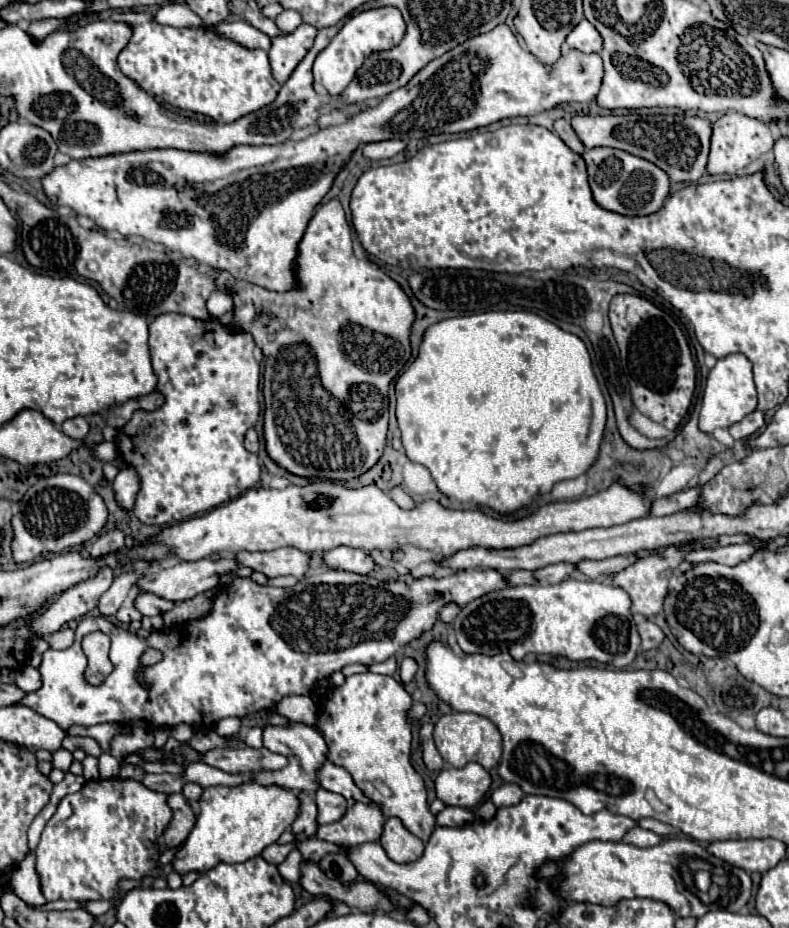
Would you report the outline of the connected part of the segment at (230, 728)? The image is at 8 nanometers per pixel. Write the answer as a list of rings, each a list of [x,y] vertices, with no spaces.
[[[228,717],[216,723],[216,733],[222,737],[232,737],[240,731],[240,727],[242,727],[242,721],[238,717]]]

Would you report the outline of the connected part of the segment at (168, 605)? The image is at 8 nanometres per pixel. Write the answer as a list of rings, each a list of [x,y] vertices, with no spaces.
[[[142,591],[142,593],[138,593],[138,595],[134,597],[134,607],[136,607],[142,615],[160,615],[162,611],[172,609],[174,603],[168,601],[168,599],[164,599],[164,597],[158,597],[158,595],[154,595],[154,593]]]

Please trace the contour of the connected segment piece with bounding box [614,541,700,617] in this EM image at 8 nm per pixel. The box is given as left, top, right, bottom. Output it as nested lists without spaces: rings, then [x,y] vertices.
[[[688,541],[682,545],[670,545],[662,553],[638,557],[632,565],[628,565],[624,571],[614,575],[614,585],[622,587],[632,599],[632,613],[638,613],[644,617],[652,617],[652,615],[662,613],[664,597],[668,595],[668,579],[674,573],[674,569],[684,561],[686,553],[692,549],[700,549],[700,545],[696,541]]]

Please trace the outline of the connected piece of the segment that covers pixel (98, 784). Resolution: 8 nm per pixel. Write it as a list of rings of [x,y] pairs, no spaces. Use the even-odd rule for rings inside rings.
[[[134,779],[86,781],[78,793],[70,793],[58,803],[56,813],[42,831],[36,849],[42,895],[48,901],[98,901],[114,897],[120,891],[120,879],[162,877],[162,869],[158,867],[158,837],[170,821],[172,809],[166,793],[150,791]]]

